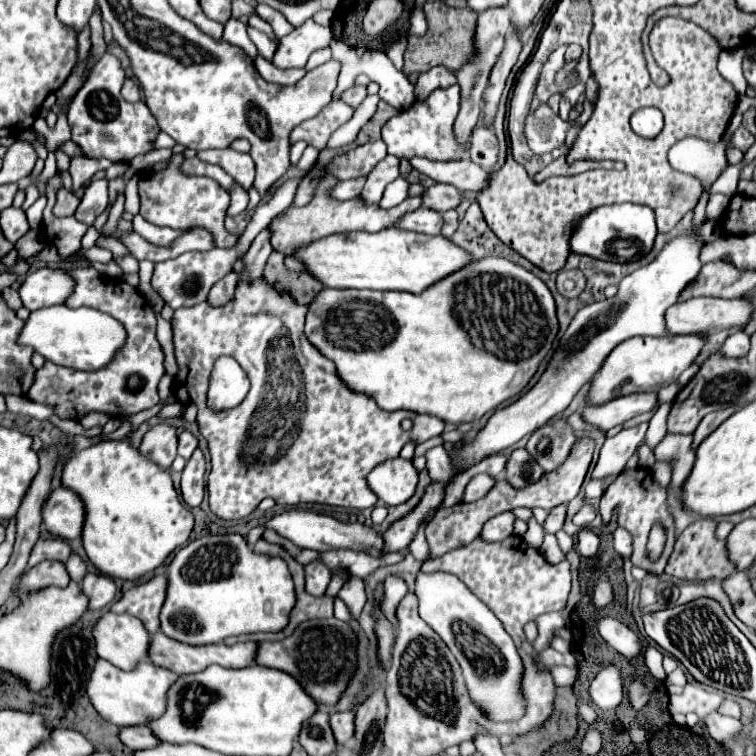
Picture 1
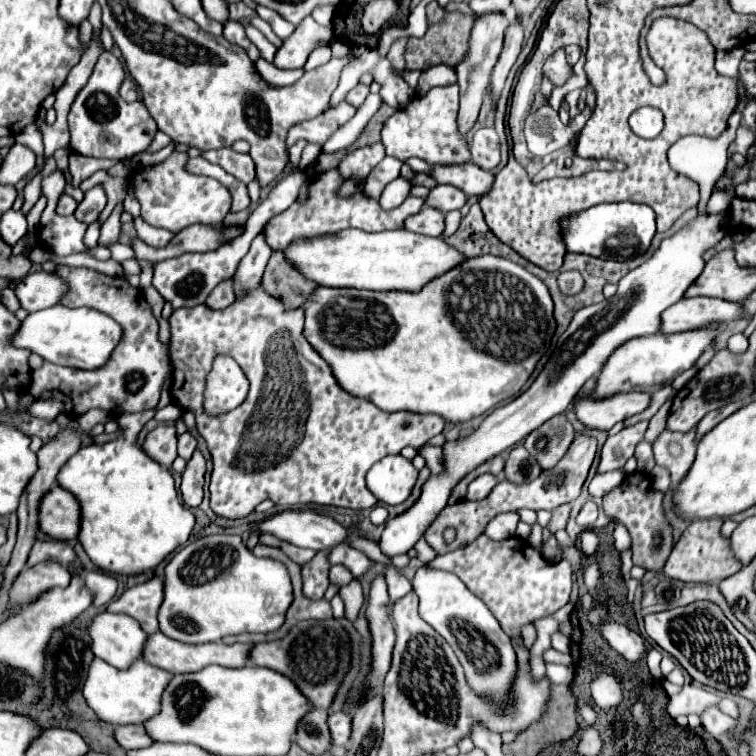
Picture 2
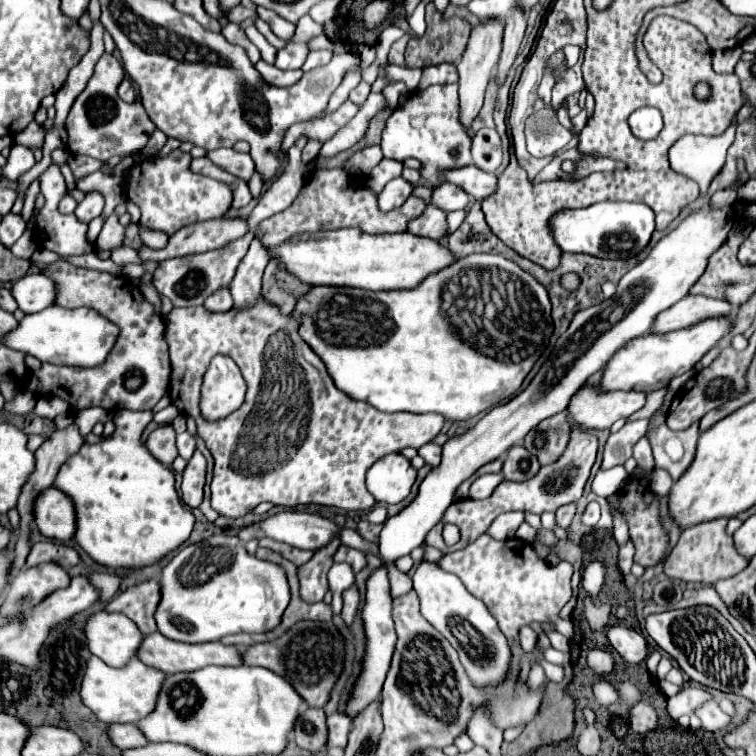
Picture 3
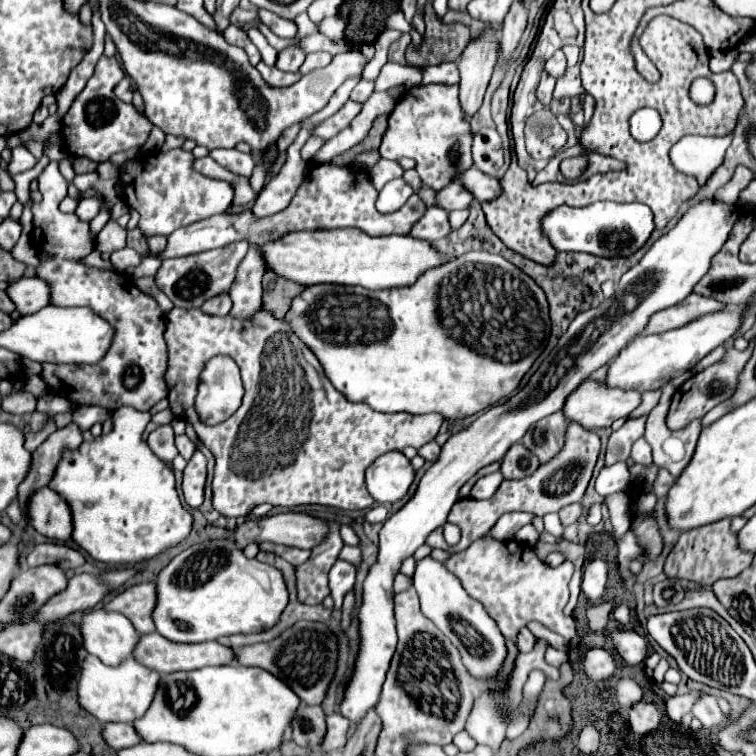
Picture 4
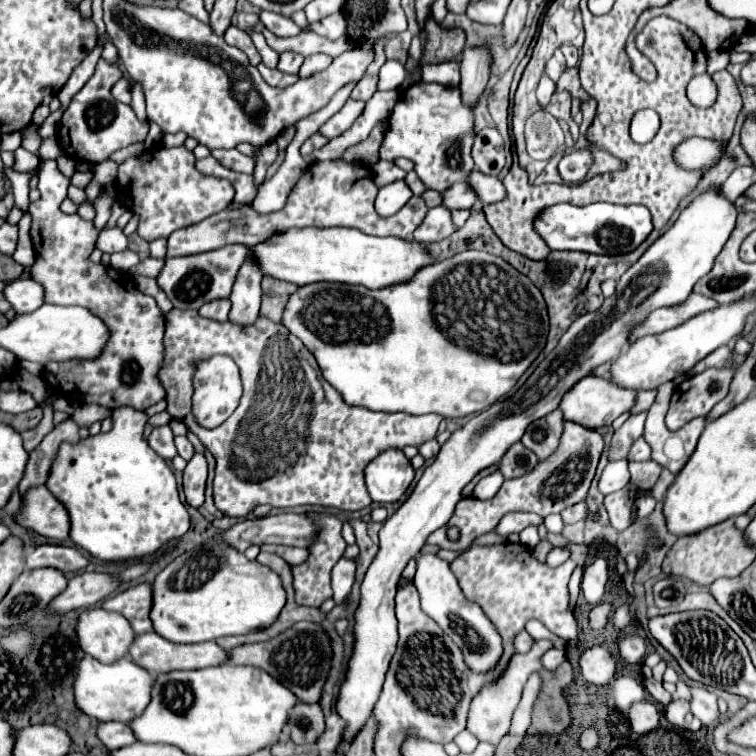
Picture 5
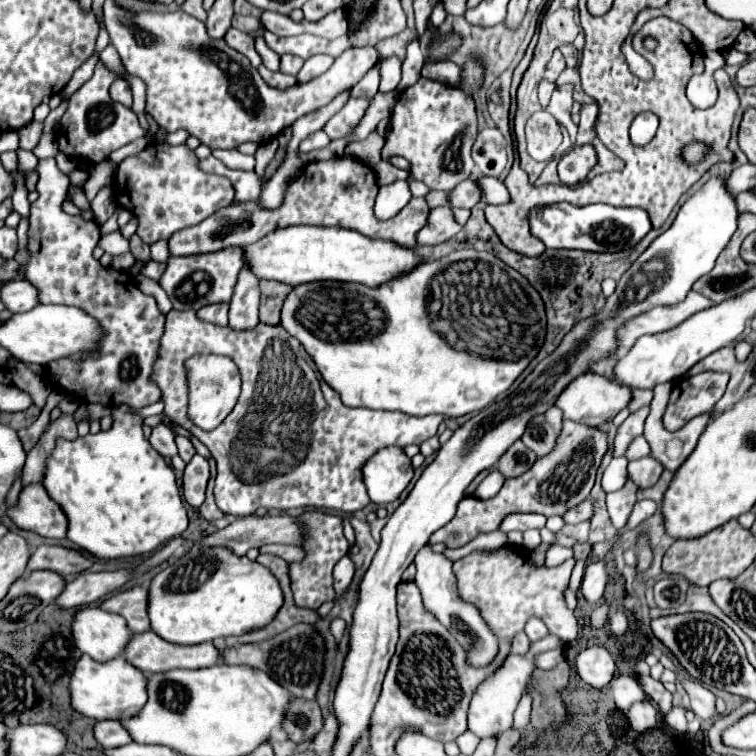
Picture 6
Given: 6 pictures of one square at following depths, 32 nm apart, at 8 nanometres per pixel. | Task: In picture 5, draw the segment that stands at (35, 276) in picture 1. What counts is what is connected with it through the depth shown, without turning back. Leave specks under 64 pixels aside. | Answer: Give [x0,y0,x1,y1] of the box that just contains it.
[4,278,44,314]

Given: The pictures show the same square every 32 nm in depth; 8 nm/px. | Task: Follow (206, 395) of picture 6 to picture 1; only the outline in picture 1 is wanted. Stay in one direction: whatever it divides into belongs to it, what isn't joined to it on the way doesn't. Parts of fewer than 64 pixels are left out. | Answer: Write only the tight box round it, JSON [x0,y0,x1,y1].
[208,358,250,410]

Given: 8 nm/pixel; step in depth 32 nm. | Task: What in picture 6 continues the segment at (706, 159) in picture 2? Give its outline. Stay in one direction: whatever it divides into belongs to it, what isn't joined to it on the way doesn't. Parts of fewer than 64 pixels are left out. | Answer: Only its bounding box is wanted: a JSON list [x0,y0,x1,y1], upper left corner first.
[680,140,712,166]

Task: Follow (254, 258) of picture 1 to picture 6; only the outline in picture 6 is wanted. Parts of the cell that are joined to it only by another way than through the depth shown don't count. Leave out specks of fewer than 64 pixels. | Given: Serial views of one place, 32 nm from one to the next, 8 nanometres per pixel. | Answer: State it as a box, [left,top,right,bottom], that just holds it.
[230,266,260,328]

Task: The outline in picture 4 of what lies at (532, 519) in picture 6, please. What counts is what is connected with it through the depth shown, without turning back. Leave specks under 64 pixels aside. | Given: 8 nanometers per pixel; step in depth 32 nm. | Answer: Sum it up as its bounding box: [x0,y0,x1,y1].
[490,512,532,540]

